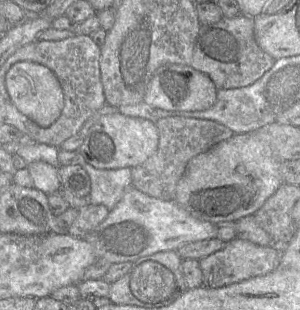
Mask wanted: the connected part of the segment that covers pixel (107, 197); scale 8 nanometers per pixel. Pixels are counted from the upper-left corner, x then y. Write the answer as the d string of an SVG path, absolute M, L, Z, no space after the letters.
M78 150L76 164L80 165L90 177L90 204L104 205L111 211L122 199L125 190L132 186L130 168L96 169L85 162Z

